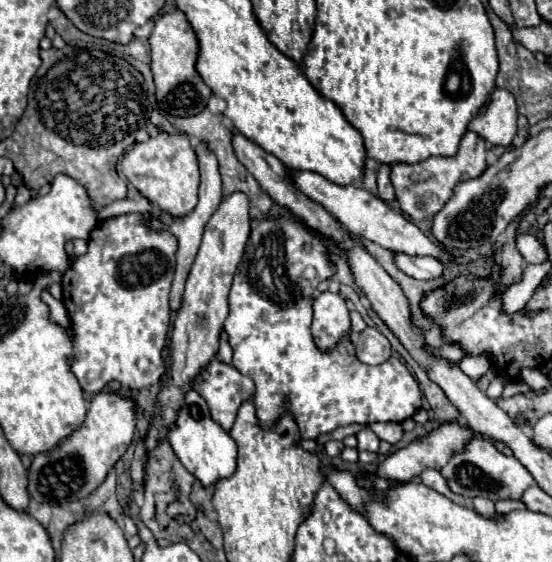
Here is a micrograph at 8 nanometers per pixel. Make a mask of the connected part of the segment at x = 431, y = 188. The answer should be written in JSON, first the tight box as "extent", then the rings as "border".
{"extent":[390,131,486,221],"border":[[[468,131],[464,135],[464,139],[460,141],[458,155],[454,155],[454,157],[430,157],[422,163],[414,163],[414,165],[408,165],[408,163],[392,165],[390,179],[392,179],[392,185],[396,189],[396,199],[400,203],[400,209],[406,215],[410,215],[412,221],[430,219],[434,213],[438,213],[446,205],[446,201],[452,195],[452,189],[460,181],[474,179],[474,177],[480,177],[484,173],[484,169],[486,169],[484,155],[480,155],[480,157],[474,155],[478,141],[480,141],[480,137],[472,131]]]}

